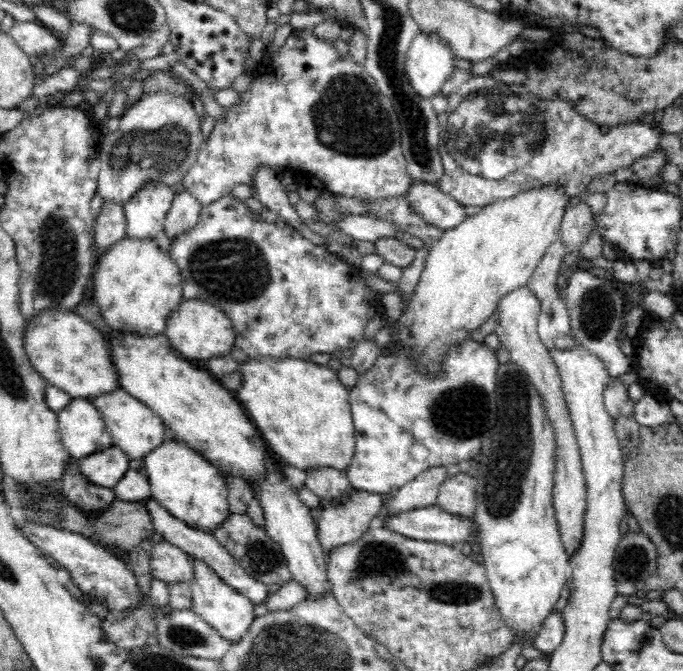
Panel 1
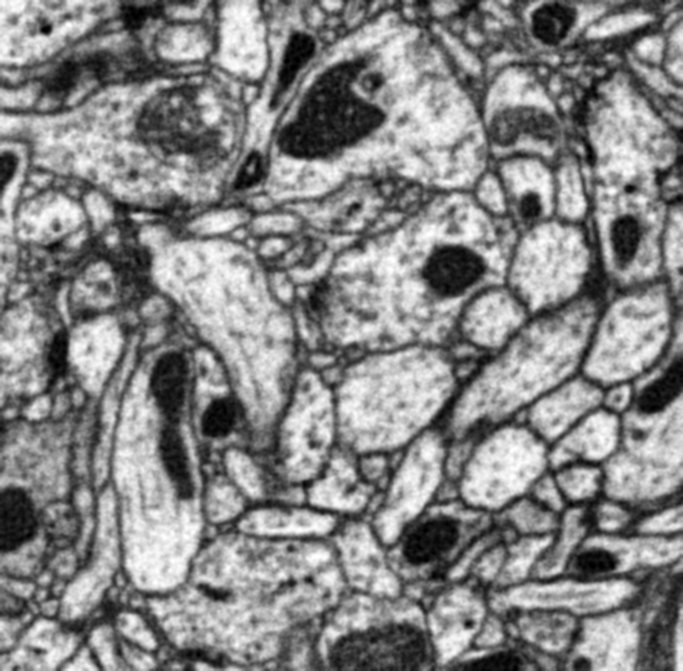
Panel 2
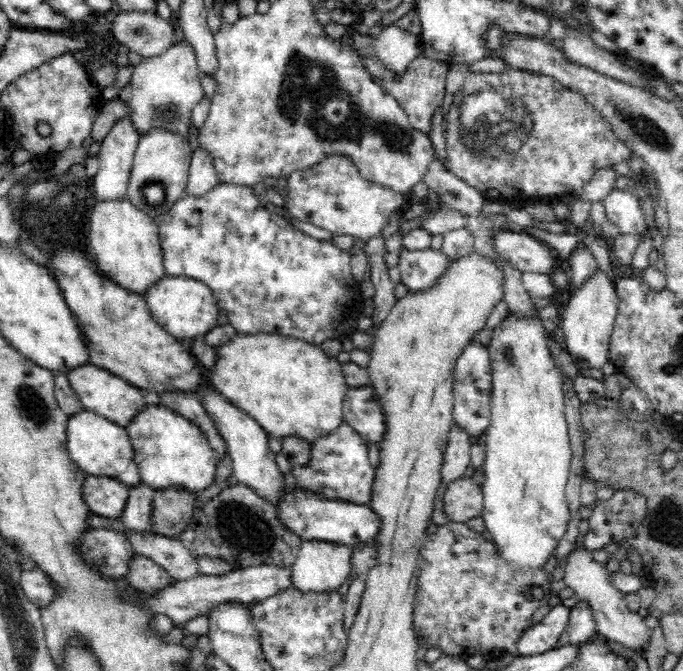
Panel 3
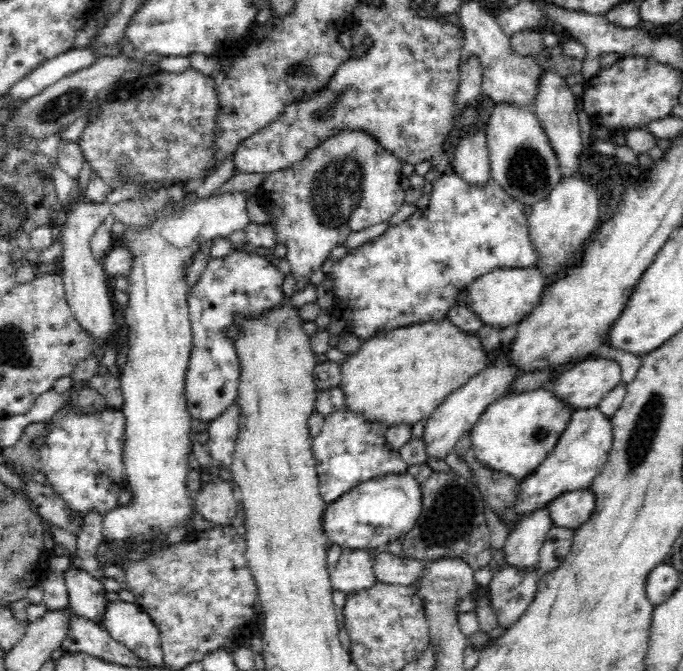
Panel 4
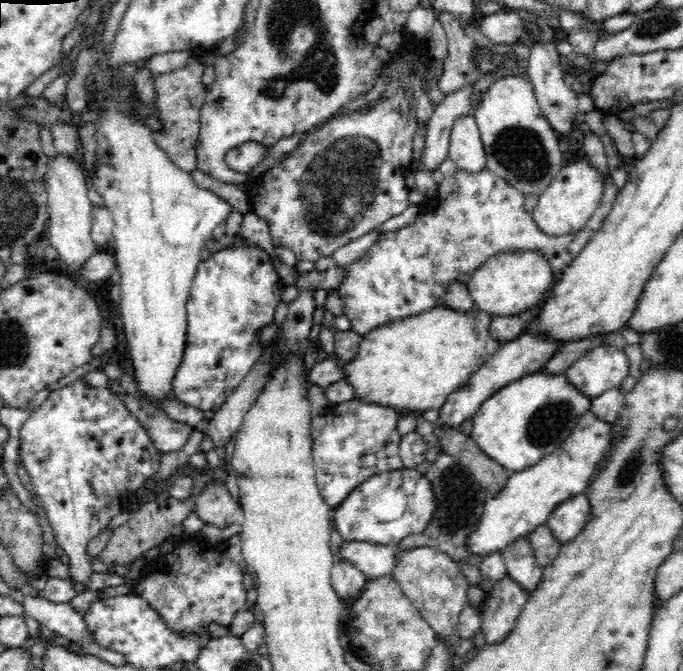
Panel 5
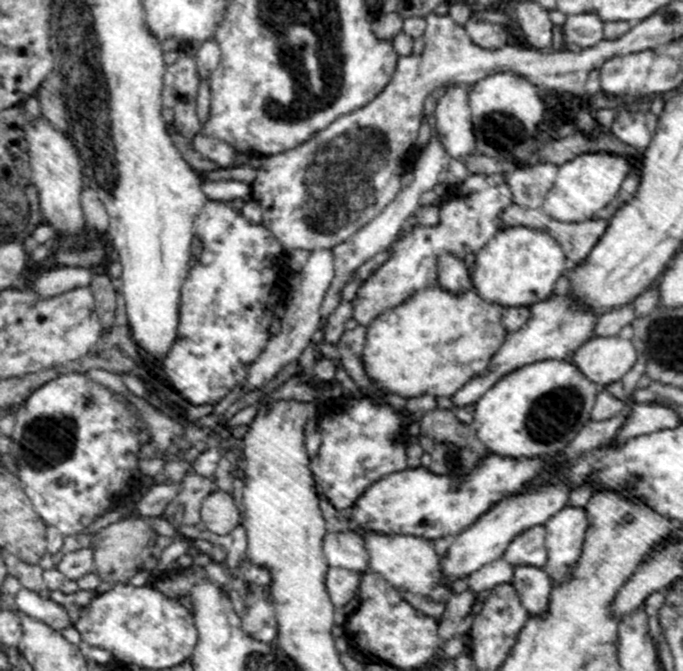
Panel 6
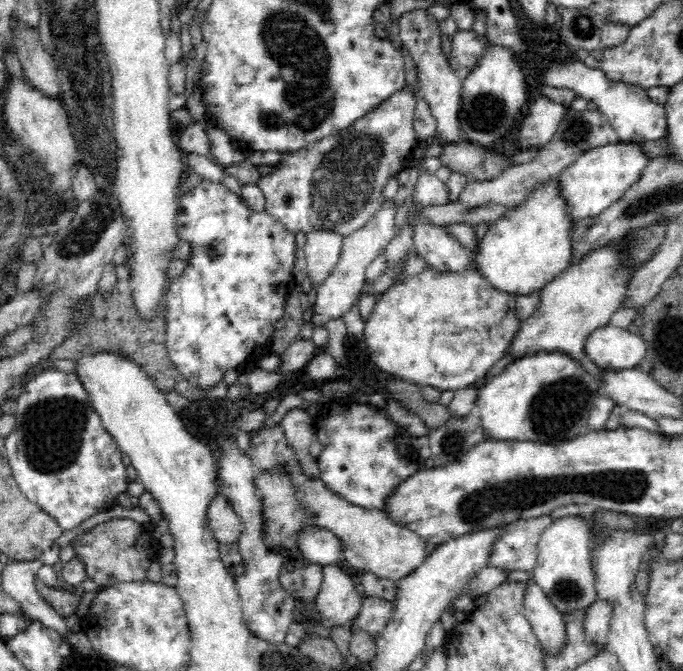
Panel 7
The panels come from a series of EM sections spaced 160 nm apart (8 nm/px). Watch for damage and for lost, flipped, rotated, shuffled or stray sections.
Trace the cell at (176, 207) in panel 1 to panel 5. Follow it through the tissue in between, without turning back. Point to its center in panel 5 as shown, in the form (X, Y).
(467, 151)

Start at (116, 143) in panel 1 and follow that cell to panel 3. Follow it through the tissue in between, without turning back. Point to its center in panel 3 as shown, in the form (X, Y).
(165, 88)

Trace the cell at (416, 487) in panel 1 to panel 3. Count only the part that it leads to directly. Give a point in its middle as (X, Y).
(455, 461)

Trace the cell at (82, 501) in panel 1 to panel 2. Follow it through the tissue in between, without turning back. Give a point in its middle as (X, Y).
(575, 521)

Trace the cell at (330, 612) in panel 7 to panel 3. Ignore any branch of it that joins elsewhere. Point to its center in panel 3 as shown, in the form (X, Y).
(320, 567)

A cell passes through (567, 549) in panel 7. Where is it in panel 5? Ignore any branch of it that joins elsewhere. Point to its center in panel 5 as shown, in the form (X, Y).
(568, 520)

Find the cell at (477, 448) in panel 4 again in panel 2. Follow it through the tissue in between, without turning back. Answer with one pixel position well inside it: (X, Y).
(505, 464)

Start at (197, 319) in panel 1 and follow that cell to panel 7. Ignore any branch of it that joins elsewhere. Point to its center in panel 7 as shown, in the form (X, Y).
(521, 252)

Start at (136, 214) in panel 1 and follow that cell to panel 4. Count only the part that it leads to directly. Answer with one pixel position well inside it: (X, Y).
(522, 160)

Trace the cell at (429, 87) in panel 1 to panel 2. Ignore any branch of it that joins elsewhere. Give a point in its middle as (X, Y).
(242, 49)

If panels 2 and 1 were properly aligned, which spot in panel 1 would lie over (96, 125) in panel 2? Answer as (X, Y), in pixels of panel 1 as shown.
(586, 125)

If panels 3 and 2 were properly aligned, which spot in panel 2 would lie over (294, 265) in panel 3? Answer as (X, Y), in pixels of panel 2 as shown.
(388, 265)

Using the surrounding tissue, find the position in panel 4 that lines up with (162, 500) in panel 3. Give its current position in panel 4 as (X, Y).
(520, 500)

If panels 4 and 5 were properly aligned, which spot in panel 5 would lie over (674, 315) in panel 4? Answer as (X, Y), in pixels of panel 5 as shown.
(674, 315)

